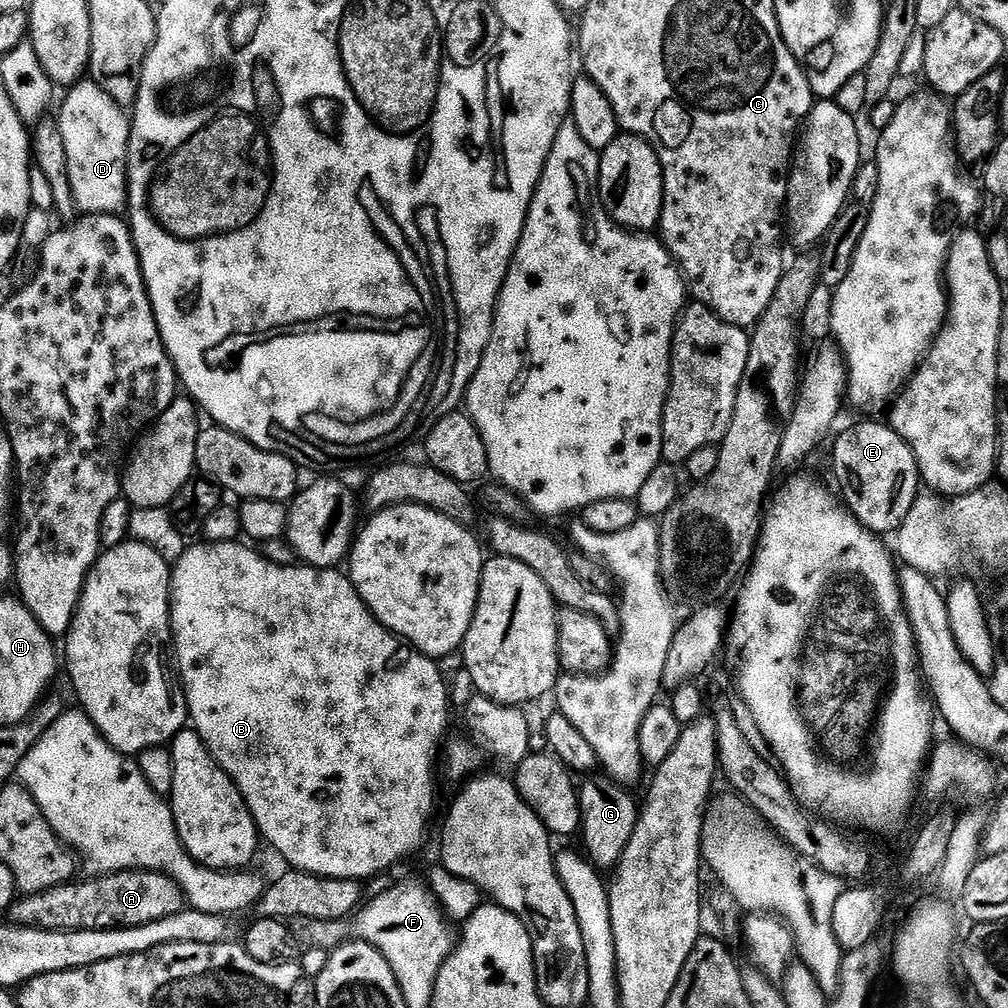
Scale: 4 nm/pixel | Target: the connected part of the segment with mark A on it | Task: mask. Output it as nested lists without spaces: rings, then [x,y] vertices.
[[[111,872],[108,876],[83,879],[17,899],[10,909],[11,923],[26,928],[63,932],[133,928],[146,926],[181,912],[186,904],[184,892],[164,872]]]

